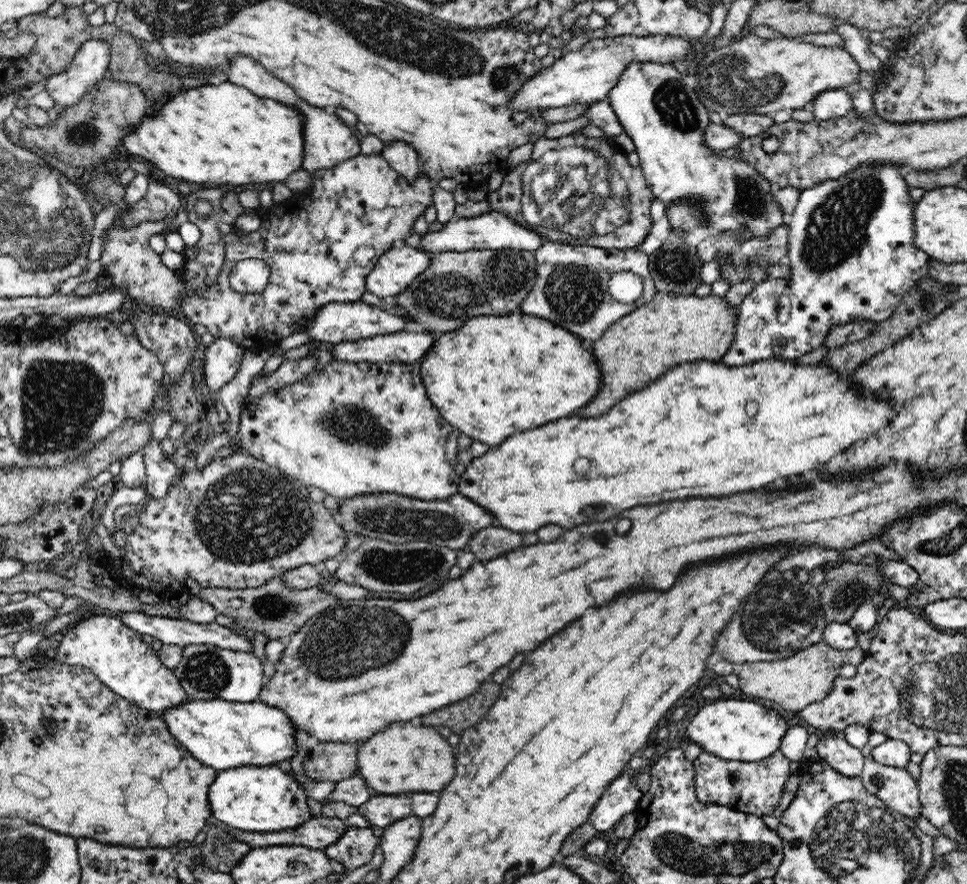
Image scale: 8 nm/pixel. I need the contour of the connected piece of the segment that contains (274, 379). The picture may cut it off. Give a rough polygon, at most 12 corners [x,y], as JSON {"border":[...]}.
{"border":[[286,360],[250,382],[248,400],[294,384],[313,372],[317,360]]}

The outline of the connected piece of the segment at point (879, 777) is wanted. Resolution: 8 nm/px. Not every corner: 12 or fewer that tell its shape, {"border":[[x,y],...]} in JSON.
{"border":[[865,756],[862,783],[890,809],[916,820],[919,782],[904,767]]}

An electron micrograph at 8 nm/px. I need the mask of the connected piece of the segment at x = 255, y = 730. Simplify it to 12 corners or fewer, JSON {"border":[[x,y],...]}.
{"border":[[188,698],[161,712],[216,771],[294,756],[290,718],[262,702]]}

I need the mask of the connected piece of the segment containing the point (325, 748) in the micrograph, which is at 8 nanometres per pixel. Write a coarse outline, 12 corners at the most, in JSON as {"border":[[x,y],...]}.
{"border":[[320,744],[304,756],[310,782],[357,773],[356,744]]}

